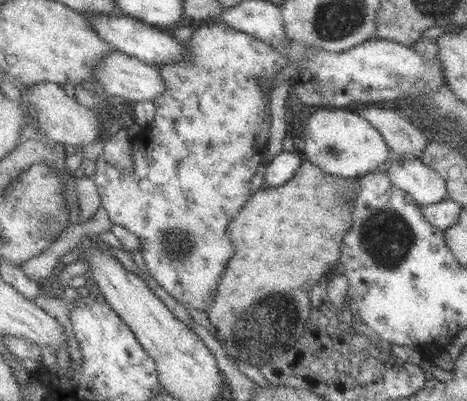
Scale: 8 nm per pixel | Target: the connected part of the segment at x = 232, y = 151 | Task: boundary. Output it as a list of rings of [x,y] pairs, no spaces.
[[[211,20],[199,23],[195,26],[192,37],[186,40],[182,46],[188,50],[188,57],[180,61],[167,61],[156,66],[159,75],[164,80],[166,89],[152,101],[156,106],[154,119],[150,122],[151,130],[145,133],[146,142],[143,151],[136,151],[134,154],[134,165],[130,171],[117,169],[100,156],[93,162],[95,173],[92,179],[98,188],[102,207],[108,212],[112,224],[119,224],[130,230],[140,240],[138,250],[142,252],[145,267],[149,274],[183,307],[189,306],[195,310],[207,311],[211,307],[211,301],[215,299],[215,289],[219,287],[221,275],[225,273],[228,262],[235,254],[236,248],[227,234],[227,225],[239,214],[239,211],[247,204],[247,201],[254,195],[251,189],[251,178],[255,176],[259,165],[265,160],[264,154],[269,140],[269,127],[271,124],[270,95],[264,95],[259,87],[258,78],[272,79],[277,72],[285,68],[289,62],[288,57],[279,52],[269,43],[256,39],[246,32],[239,32],[239,29],[225,24],[221,20]]]

